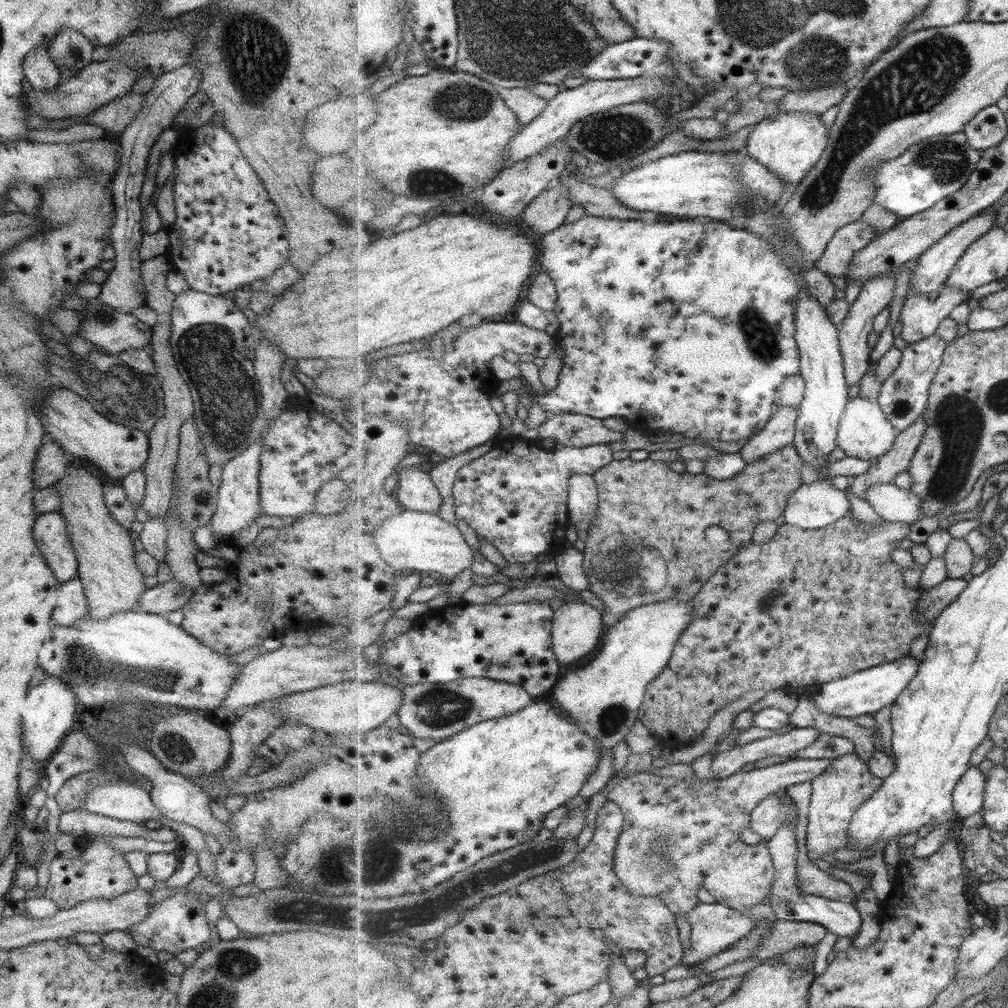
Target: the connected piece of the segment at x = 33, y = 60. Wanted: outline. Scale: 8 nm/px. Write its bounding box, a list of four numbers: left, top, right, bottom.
[22,44,63,91]

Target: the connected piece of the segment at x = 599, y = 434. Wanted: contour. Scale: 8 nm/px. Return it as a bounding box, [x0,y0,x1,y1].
[512,413,626,448]

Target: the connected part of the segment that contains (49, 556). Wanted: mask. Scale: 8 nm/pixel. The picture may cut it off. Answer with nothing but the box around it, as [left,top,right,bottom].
[34,510,77,583]

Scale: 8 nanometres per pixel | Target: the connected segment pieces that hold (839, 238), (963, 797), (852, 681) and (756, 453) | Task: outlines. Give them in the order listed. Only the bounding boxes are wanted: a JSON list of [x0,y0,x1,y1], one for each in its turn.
[[817,219,880,281],[954,767,986,829],[814,655,922,719],[742,406,800,464]]

